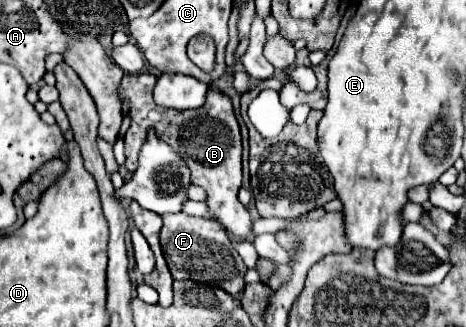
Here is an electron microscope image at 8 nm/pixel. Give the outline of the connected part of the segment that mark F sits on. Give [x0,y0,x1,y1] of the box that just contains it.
[161,213,247,295]

